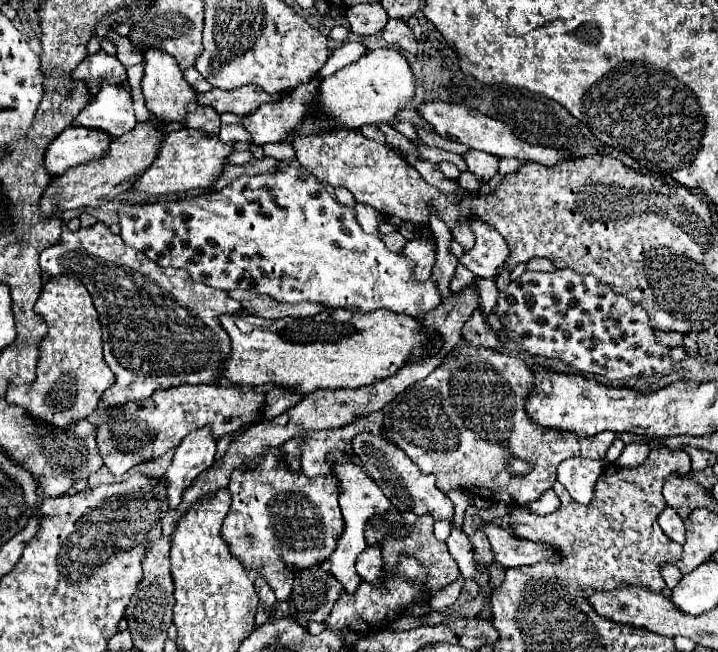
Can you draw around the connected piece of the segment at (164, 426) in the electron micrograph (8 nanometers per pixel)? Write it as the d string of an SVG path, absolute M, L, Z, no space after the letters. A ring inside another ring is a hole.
M183 384L179 388L169 388L169 390L157 390L151 398L141 400L141 402L127 402L127 406L115 406L115 408L101 408L95 416L95 426L97 426L97 446L99 452L103 456L105 466L109 468L111 474L121 476L125 474L129 468L149 460L149 458L157 458L163 456L167 450L177 448L179 442L193 432L195 428L201 428L205 424L211 424L213 428L213 436L221 438L229 432L239 430L241 426L249 424L249 422L257 422L259 418L259 410L263 406L263 394L257 394L253 388L245 386L245 388L235 388L235 386L191 386L191 384Z

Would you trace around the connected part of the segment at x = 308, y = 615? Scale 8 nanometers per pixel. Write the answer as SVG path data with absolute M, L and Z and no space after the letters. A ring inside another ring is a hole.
M327 564L303 570L303 574L295 580L291 594L291 602L299 610L295 616L299 624L307 628L307 620L325 622L341 588L343 586L339 586Z

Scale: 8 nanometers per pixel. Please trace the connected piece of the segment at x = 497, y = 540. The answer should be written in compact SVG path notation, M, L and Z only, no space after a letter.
M483 522L481 530L485 532L497 562L503 564L505 568L529 566L529 564L535 564L535 562L545 560L545 558L549 558L553 562L557 560L557 550L555 548L515 538L507 530L503 530L503 528L499 528L491 522Z

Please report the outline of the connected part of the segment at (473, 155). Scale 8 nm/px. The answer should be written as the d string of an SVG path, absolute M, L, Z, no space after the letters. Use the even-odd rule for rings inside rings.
M467 150L467 154L461 154L461 158L465 160L467 168L479 178L479 180L489 180L497 174L497 164L499 158L487 152L479 152L479 150Z

